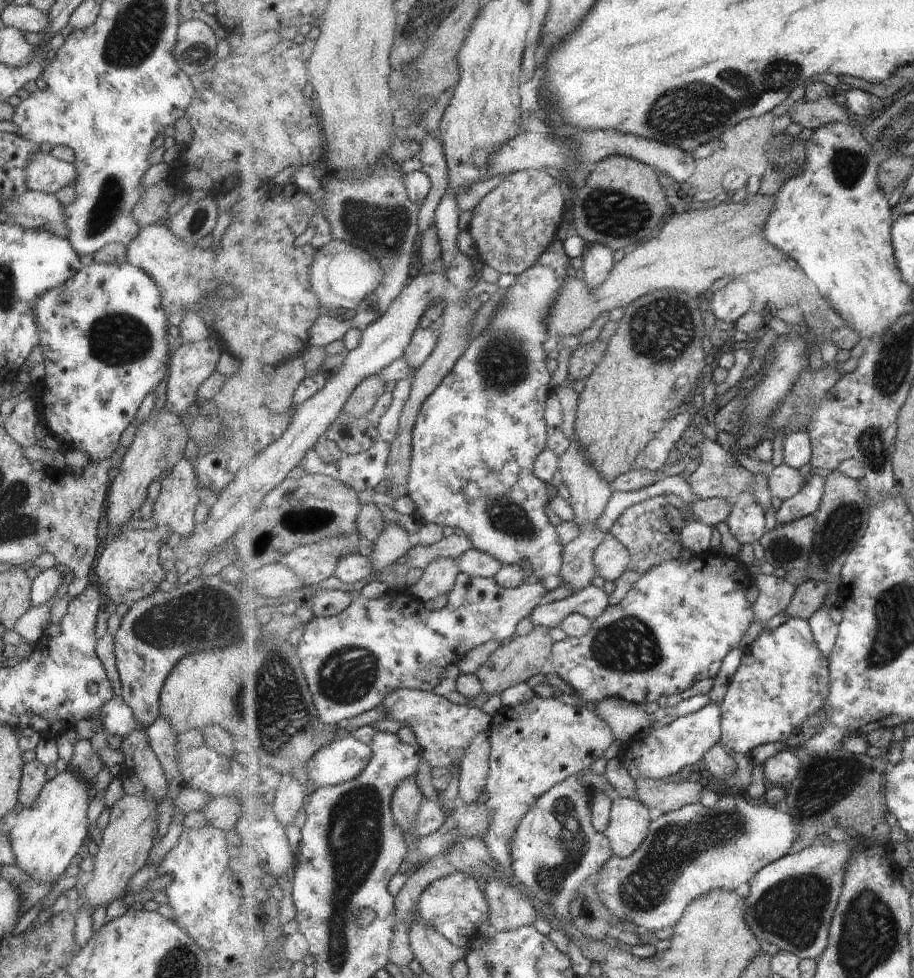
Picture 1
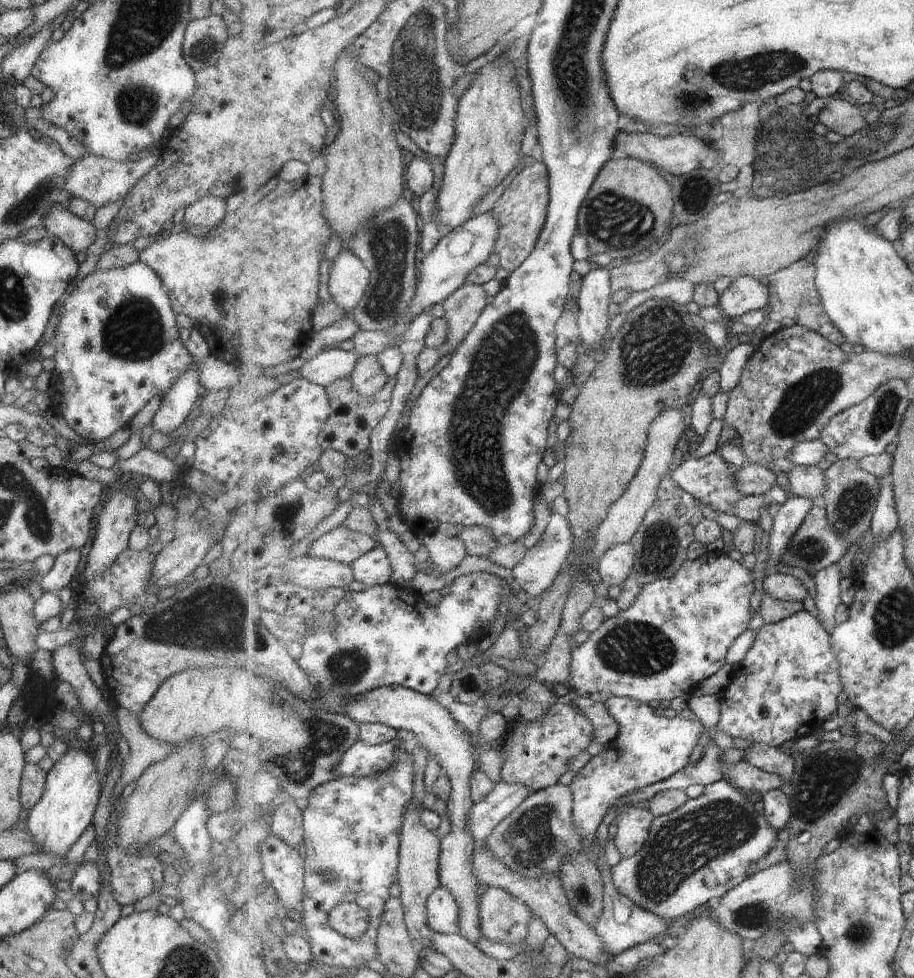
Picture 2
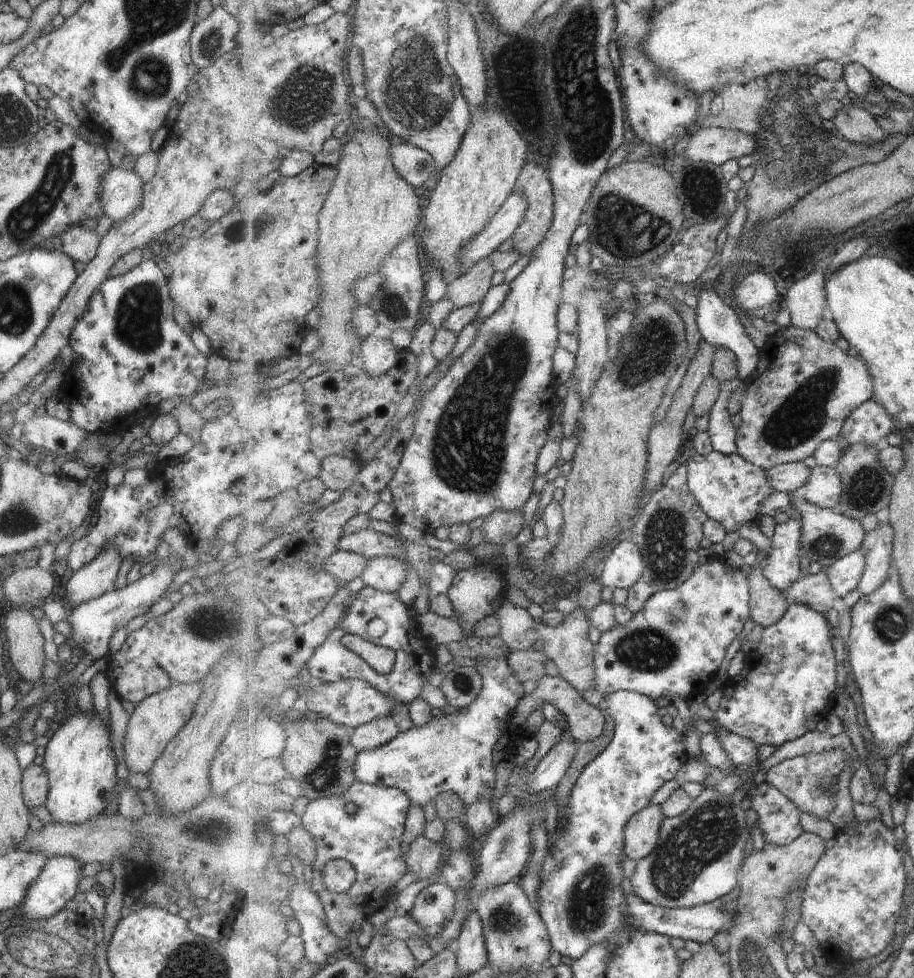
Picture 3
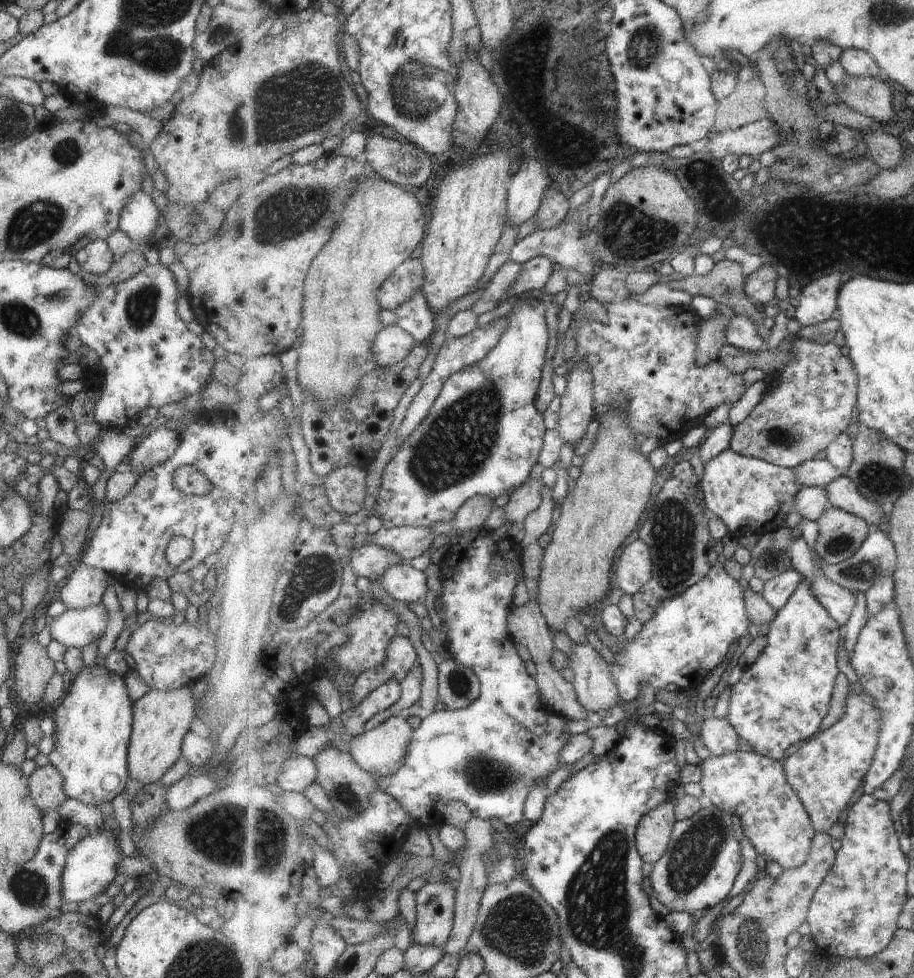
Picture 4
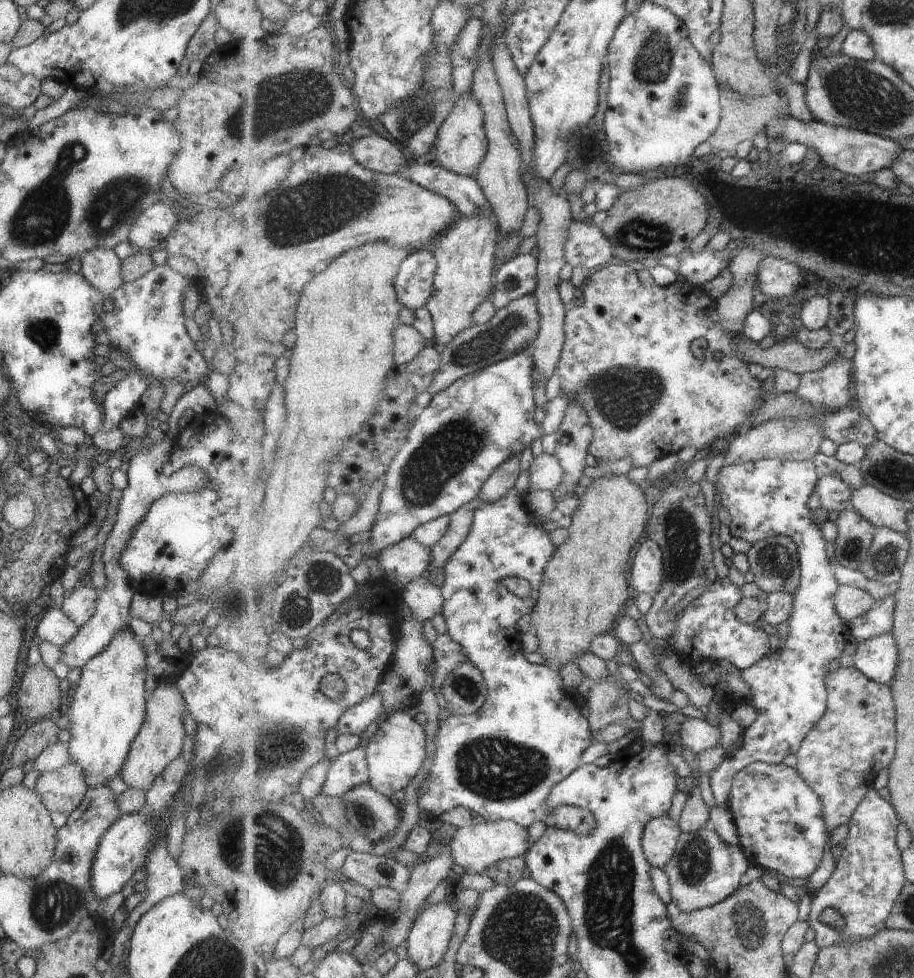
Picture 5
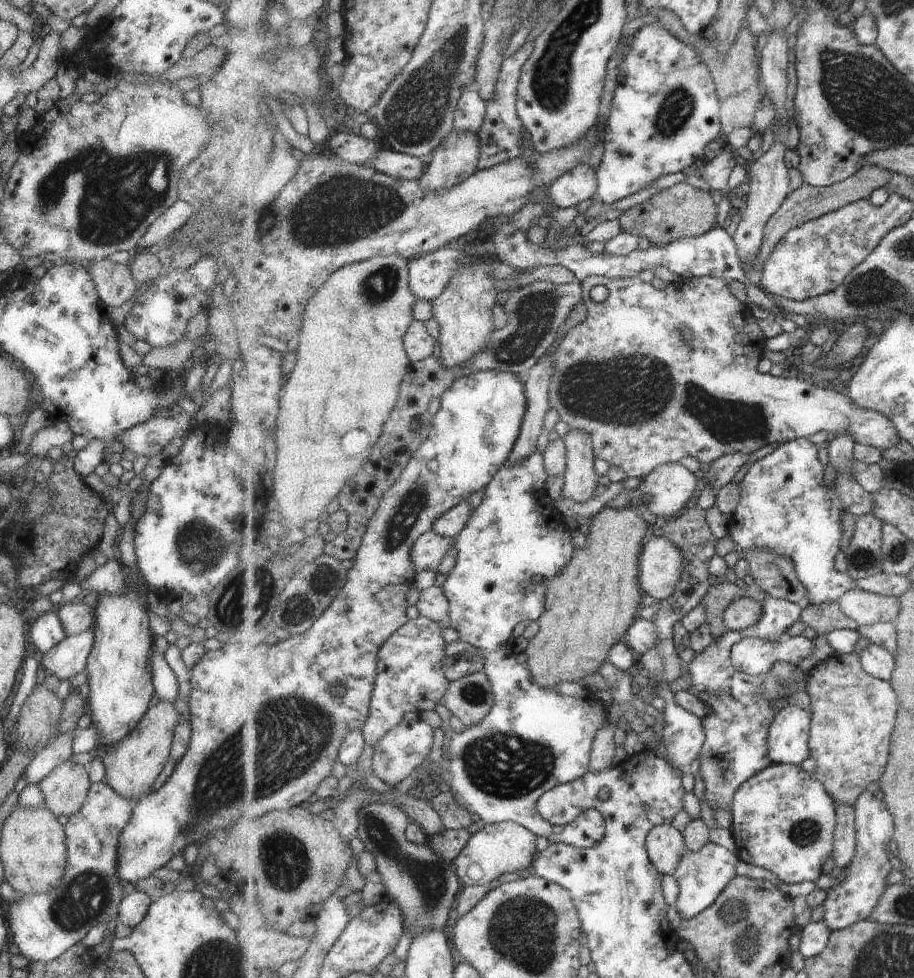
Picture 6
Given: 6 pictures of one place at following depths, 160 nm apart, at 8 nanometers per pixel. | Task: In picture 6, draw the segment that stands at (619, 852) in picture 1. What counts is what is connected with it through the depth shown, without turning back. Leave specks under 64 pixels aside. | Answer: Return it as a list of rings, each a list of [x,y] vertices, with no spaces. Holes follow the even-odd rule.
[[[664,824],[651,829],[646,838],[646,847],[651,862],[664,874],[674,876],[688,846],[682,831],[672,824]]]

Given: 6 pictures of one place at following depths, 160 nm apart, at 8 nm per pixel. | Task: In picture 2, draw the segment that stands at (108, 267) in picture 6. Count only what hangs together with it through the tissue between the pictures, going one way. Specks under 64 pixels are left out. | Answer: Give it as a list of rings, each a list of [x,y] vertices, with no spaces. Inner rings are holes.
[[[53,205],[44,215],[42,224],[47,234],[59,238],[75,254],[85,252],[97,234],[92,222],[83,220],[58,205]]]

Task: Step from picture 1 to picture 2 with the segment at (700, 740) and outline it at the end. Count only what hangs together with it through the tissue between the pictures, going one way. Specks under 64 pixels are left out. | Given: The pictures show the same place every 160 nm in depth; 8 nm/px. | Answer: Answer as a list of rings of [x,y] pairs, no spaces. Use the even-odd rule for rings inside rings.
[[[611,697],[604,702],[608,708],[609,714],[619,723],[619,734],[617,738],[605,746],[604,749],[595,755],[590,761],[581,768],[578,773],[573,776],[572,782],[569,784],[574,796],[574,825],[582,845],[587,851],[594,848],[597,842],[595,834],[597,834],[597,826],[603,822],[603,818],[607,816],[607,812],[621,800],[631,793],[635,793],[639,789],[646,789],[648,786],[666,781],[675,773],[683,770],[689,765],[689,758],[695,750],[695,746],[699,744],[700,735],[708,735],[703,723],[694,716],[691,720],[685,720],[680,716],[666,718],[664,716],[656,716],[653,709],[646,702],[629,697]]]

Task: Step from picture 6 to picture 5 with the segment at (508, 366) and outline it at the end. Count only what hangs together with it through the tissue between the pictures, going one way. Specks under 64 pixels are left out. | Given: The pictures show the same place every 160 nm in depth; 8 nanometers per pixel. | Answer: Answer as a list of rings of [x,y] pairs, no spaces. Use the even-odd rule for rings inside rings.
[[[525,295],[499,309],[487,324],[475,324],[470,329],[464,330],[450,345],[440,349],[442,356],[440,369],[427,392],[435,396],[437,393],[447,390],[460,378],[503,362],[518,352],[534,348],[538,339],[540,320],[541,315],[536,296]]]

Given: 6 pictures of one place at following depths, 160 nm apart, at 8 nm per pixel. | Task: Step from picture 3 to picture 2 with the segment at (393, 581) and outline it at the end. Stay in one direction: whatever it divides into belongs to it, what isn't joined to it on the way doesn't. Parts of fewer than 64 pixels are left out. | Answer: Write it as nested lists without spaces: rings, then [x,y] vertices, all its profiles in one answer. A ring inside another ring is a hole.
[[[376,548],[351,563],[354,580],[369,587],[388,585],[393,569],[391,561],[383,548]]]

